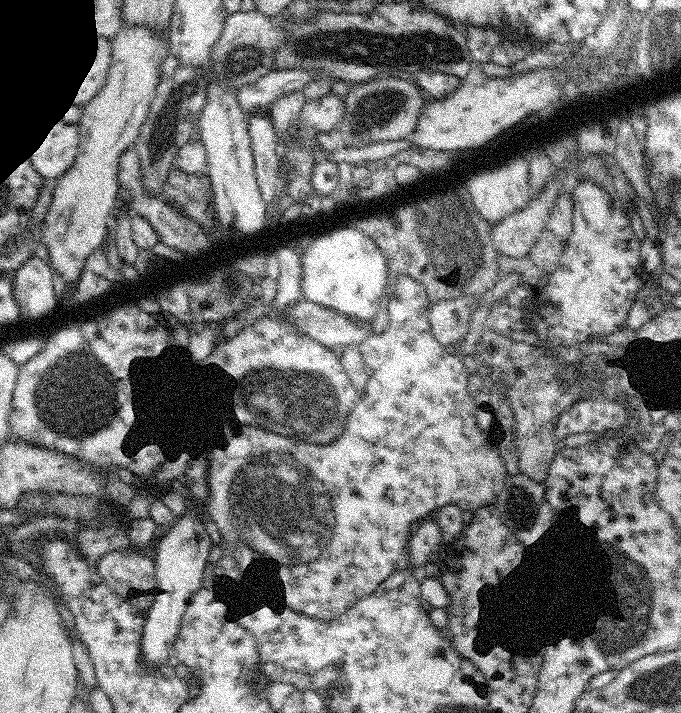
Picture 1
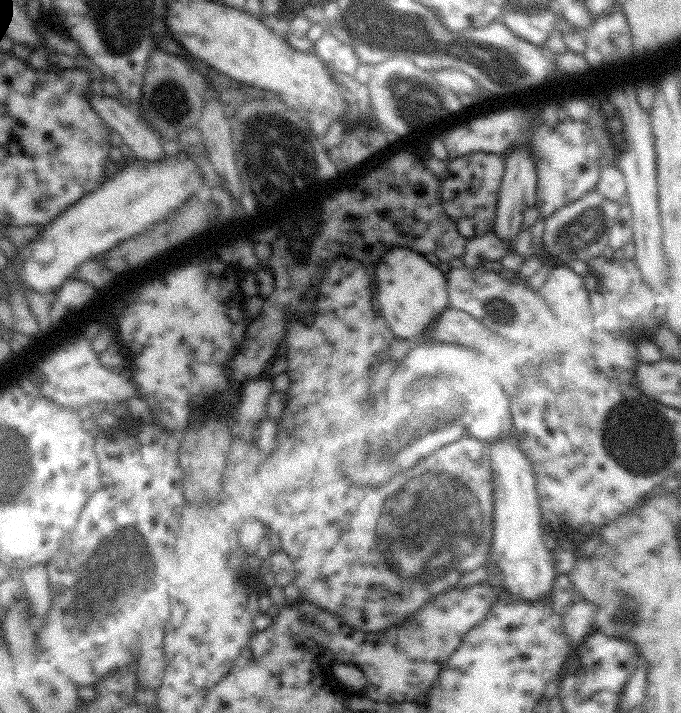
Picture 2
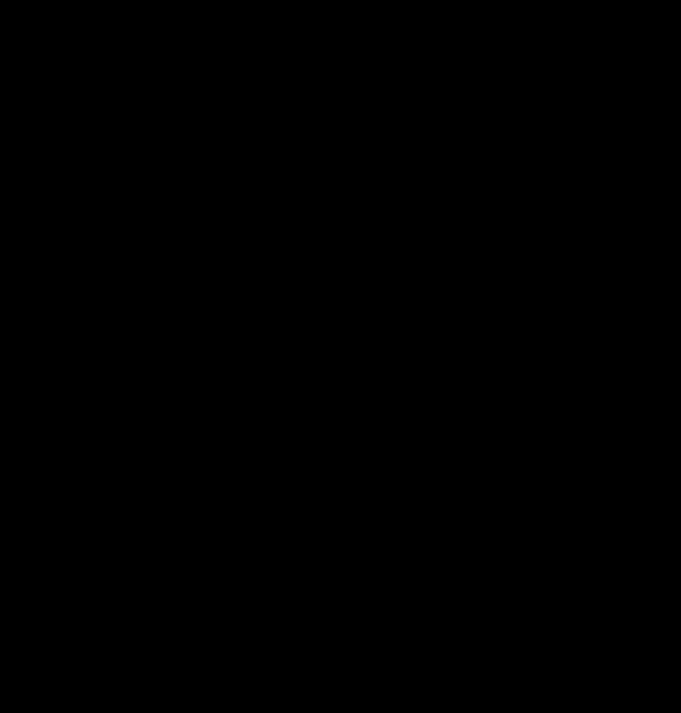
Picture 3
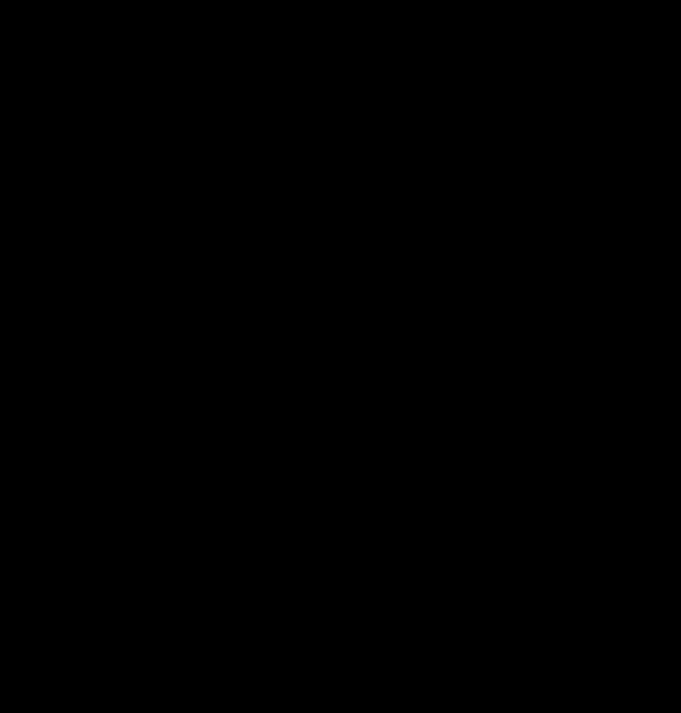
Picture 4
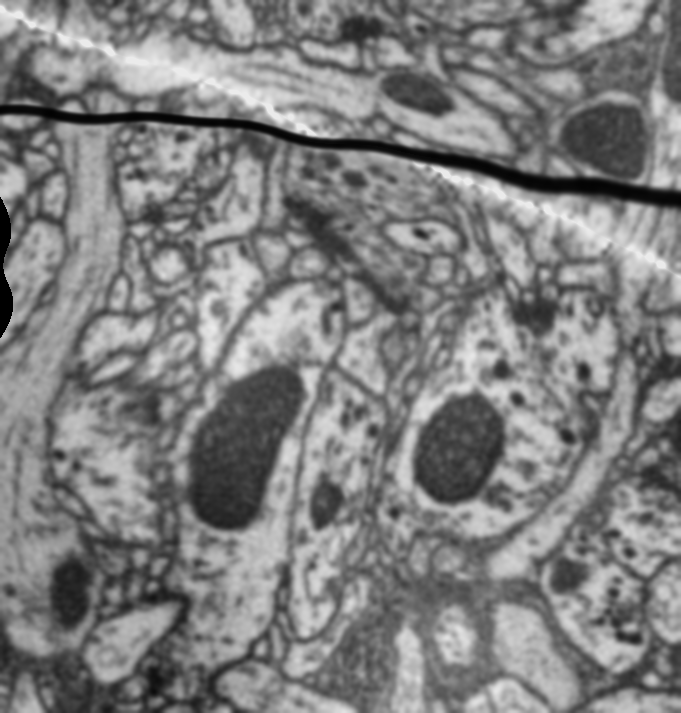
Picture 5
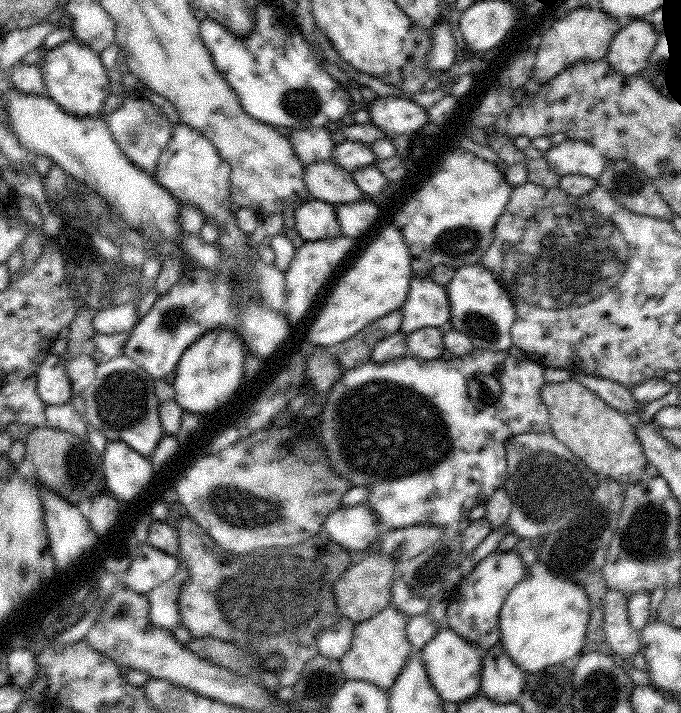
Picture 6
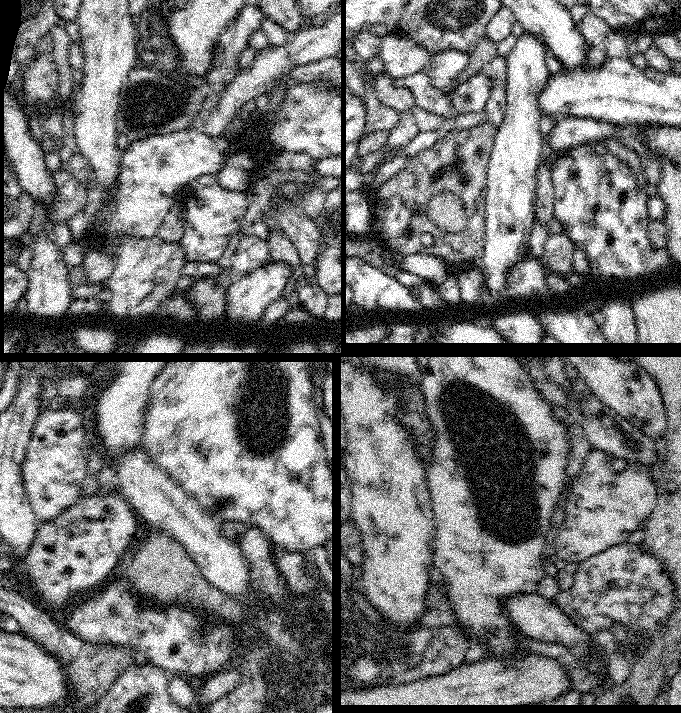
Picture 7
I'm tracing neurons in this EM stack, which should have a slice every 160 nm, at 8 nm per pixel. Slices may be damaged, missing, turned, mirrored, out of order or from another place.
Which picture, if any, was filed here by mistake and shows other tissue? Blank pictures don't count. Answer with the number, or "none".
6

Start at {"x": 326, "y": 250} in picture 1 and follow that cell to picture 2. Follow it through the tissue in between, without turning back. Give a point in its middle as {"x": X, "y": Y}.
{"x": 411, "y": 289}

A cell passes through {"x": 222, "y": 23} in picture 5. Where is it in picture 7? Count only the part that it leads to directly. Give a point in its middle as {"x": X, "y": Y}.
{"x": 513, "y": 163}

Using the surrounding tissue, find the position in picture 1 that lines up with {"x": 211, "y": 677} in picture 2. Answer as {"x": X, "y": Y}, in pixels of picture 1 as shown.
{"x": 481, "y": 672}

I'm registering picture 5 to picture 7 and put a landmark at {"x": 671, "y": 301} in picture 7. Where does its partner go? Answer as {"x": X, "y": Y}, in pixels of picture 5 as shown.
{"x": 92, "y": 267}

